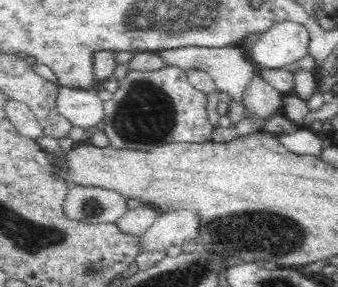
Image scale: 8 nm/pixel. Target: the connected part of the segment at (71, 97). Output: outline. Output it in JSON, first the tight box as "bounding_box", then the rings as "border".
{"bounding_box":[56,86,104,129],"border":[[[59,86],[56,109],[73,126],[85,129],[95,127],[104,118],[104,102],[87,88]]]}

